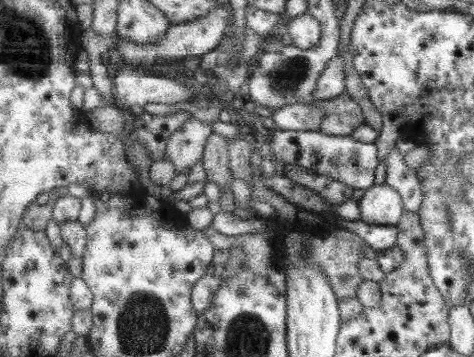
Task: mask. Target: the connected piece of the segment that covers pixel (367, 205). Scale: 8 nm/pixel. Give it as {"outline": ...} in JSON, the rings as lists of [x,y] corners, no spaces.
{"outline":[[[386,183],[365,191],[359,205],[361,221],[378,226],[398,226],[405,211],[401,194]]]}

